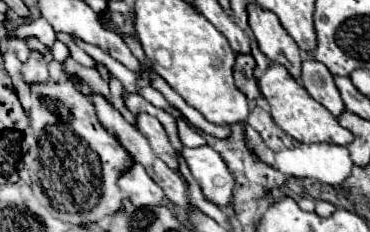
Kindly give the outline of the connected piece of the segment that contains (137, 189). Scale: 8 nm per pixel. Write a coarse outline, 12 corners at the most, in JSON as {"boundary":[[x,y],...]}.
{"boundary":[[140,163],[118,179],[132,205],[160,205],[164,191]]}

